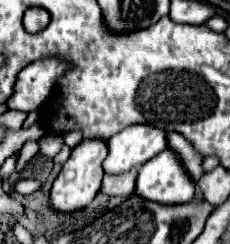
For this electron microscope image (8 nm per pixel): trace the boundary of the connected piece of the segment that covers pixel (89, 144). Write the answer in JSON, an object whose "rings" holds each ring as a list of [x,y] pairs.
{"rings":[[[102,138],[82,140],[76,148],[72,148],[68,162],[62,166],[58,178],[54,180],[52,192],[50,192],[50,204],[54,210],[74,212],[74,210],[80,210],[92,202],[92,198],[96,196],[96,192],[102,186],[104,156],[108,156],[108,140],[102,140]]]}

